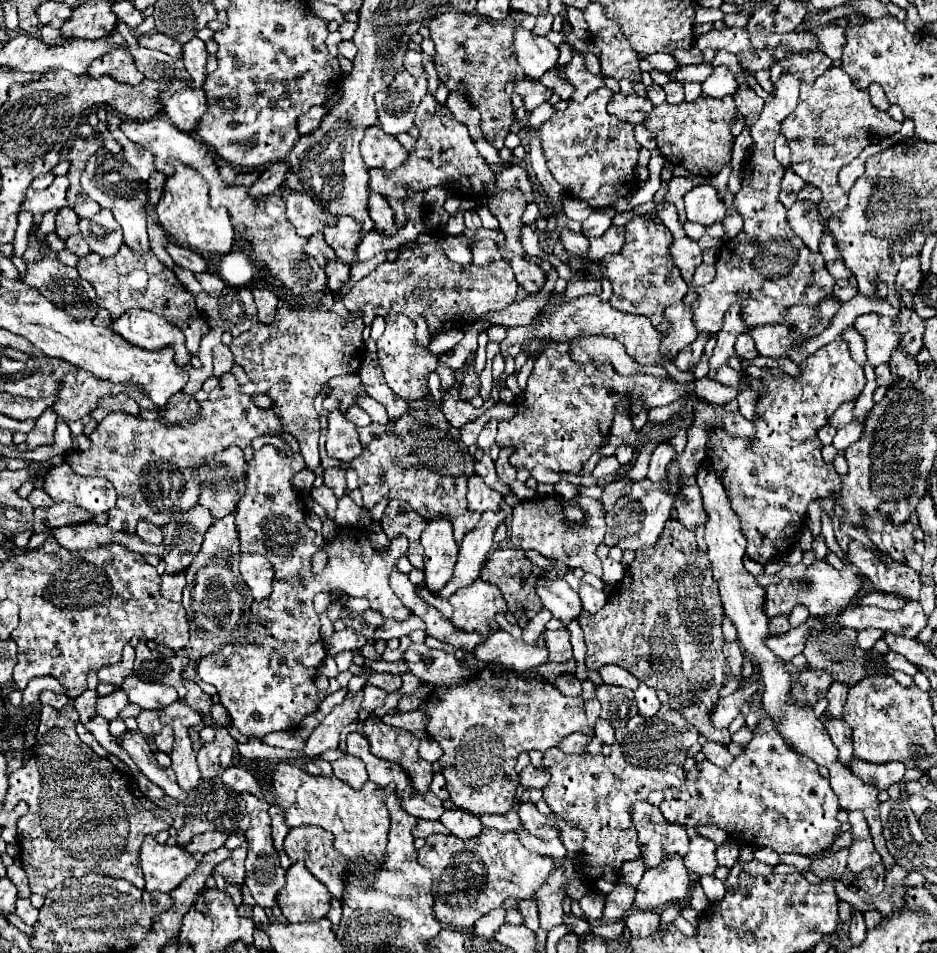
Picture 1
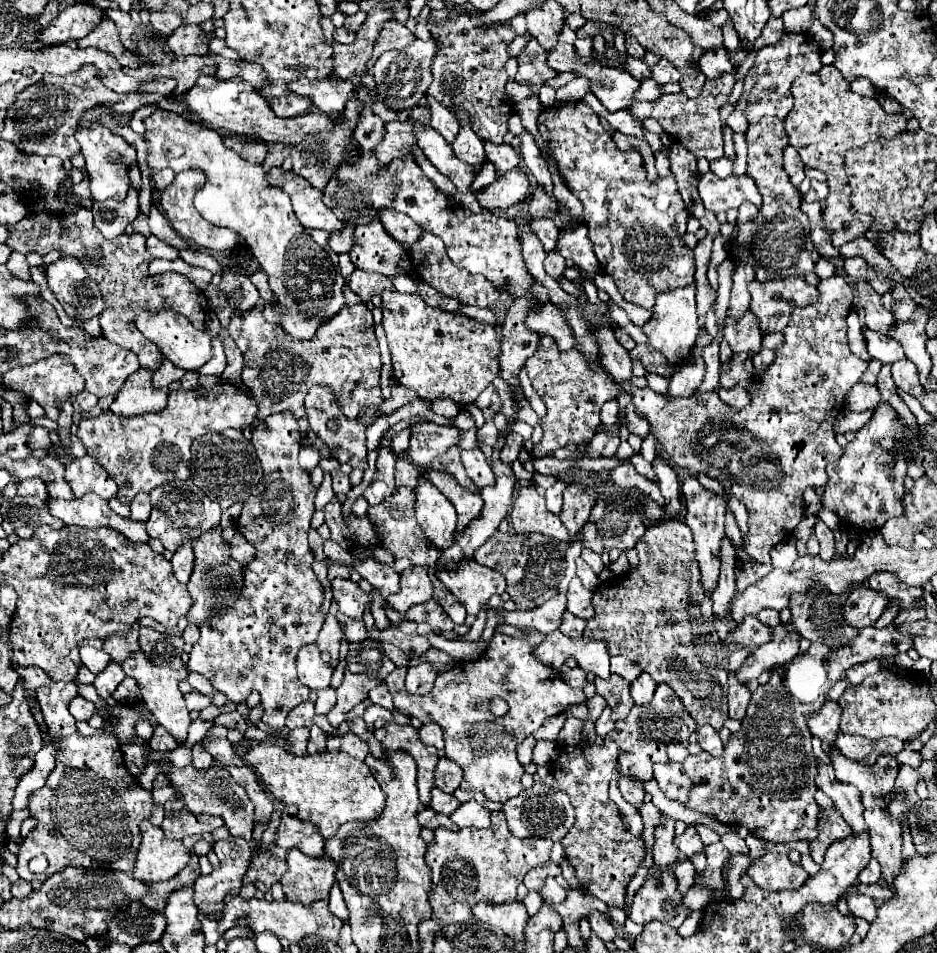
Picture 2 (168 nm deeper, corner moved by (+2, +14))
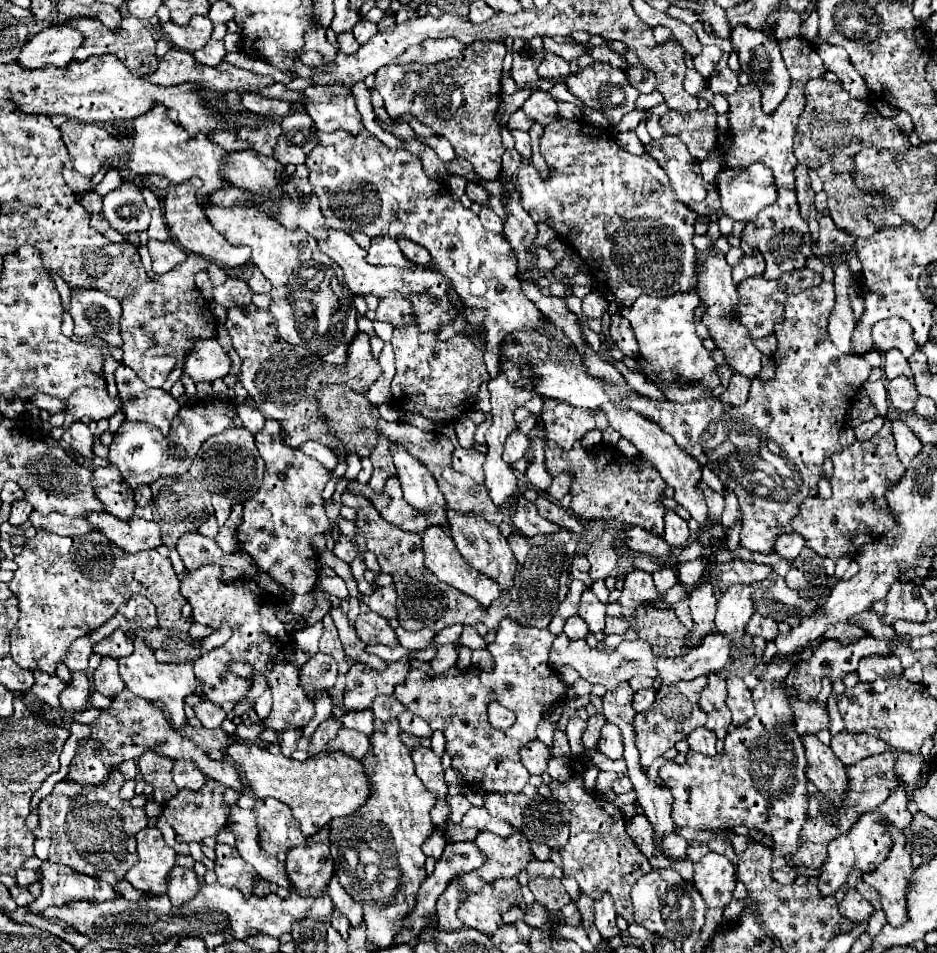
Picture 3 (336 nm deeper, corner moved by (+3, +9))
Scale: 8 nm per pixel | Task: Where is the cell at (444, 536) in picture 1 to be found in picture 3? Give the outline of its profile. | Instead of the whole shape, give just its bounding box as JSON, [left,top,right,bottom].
[390,444,444,512]

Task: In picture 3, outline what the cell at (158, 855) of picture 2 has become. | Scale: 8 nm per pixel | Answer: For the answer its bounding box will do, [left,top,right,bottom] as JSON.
[126,828,176,894]

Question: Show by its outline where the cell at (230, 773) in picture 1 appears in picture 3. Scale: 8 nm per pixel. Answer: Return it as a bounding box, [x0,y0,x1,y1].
[182,724,228,760]

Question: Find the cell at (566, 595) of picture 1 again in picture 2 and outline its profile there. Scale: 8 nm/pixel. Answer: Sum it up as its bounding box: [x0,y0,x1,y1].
[565,577,593,619]

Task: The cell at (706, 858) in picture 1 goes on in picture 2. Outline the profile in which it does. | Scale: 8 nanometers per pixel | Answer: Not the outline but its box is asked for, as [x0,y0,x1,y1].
[675,825,705,859]

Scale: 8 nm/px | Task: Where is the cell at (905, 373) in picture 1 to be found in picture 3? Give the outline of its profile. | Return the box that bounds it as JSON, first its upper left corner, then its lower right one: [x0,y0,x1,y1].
[888,376,918,412]

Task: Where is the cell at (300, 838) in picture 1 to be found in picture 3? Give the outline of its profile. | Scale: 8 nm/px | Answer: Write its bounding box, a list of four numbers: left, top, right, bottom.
[252,798,306,856]

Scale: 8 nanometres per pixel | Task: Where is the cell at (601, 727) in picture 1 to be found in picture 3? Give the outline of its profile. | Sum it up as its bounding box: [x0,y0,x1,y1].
[598,724,622,760]

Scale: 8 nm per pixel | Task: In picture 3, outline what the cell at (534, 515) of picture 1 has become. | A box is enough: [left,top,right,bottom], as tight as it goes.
[512,496,560,536]

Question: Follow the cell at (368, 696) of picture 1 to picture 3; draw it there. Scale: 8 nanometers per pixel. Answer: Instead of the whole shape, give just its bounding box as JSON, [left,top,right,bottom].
[400,710,432,740]

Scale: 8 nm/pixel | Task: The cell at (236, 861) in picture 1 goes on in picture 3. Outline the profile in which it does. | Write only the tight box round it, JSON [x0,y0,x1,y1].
[214,844,256,898]

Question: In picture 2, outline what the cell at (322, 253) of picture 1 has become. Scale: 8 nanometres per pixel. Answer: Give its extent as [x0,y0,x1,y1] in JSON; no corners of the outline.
[327,225,353,253]

